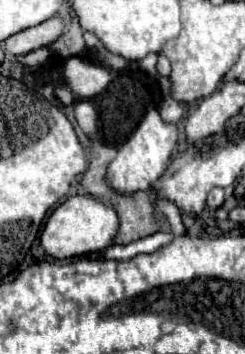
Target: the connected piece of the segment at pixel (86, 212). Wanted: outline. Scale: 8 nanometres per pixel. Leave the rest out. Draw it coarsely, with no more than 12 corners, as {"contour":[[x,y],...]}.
{"contour":[[87,195],[47,217],[47,255],[73,259],[107,249],[119,219]]}

